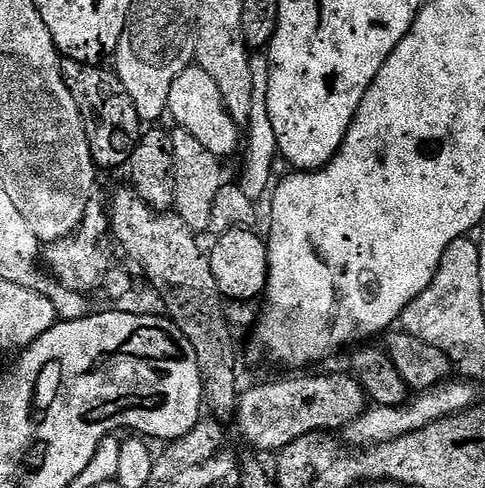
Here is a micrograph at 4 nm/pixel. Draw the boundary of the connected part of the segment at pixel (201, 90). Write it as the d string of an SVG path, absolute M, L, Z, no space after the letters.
M193 65L178 73L174 85L170 85L167 114L170 119L172 115L179 130L198 137L198 141L202 141L206 150L218 157L225 157L224 155L230 154L236 146L237 148L241 146L241 128L230 117L222 101L222 93L218 93L218 85L211 80L210 73L206 73L206 69Z

